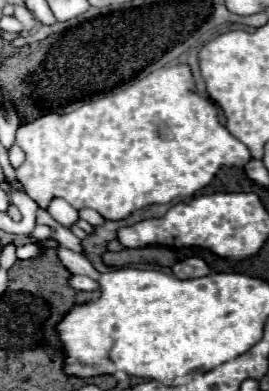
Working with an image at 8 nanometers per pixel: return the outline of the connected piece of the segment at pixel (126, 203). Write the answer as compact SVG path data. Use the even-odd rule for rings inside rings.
M188 64L164 66L150 76L136 76L122 86L106 90L101 97L76 110L60 108L58 112L40 116L34 124L22 124L16 132L16 144L26 154L24 164L18 168L18 178L24 184L26 194L42 208L46 208L50 196L58 196L74 208L92 208L104 218L122 220L144 206L168 204L172 198L192 196L208 186L222 166L244 166L250 160L248 148L226 130L215 104L208 98L194 96L194 90L196 82ZM154 122L158 124L156 130L148 126Z

